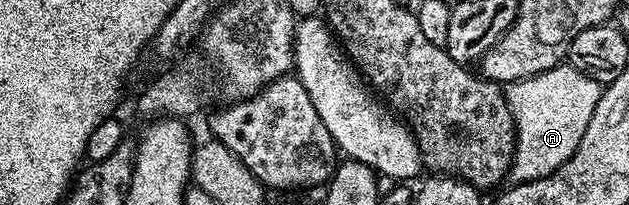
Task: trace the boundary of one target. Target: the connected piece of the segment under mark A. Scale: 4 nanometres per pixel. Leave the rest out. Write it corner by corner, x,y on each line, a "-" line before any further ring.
562,63
539,75
514,81
504,90
505,101
513,116
517,146
513,148
511,177
514,182
534,181
551,175
579,147
595,107
599,107
603,87
595,79
583,75
574,65

